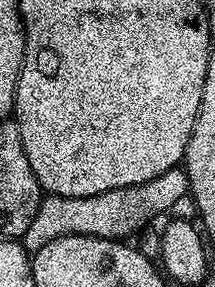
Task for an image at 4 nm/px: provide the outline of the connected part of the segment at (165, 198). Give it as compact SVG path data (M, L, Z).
M178 166L143 182L142 185L112 189L106 193L95 194L94 197L66 198L47 194L41 198L38 213L26 233L20 236L20 242L25 251L34 253L50 241L66 235L96 236L124 241L132 234L139 234L152 221L152 217L170 210L183 198L186 199L189 193L188 174L183 166Z

